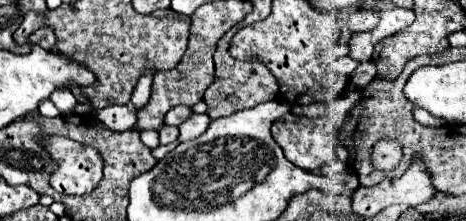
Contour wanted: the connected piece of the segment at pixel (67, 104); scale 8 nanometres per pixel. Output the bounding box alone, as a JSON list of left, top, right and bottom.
[50,90,78,116]

